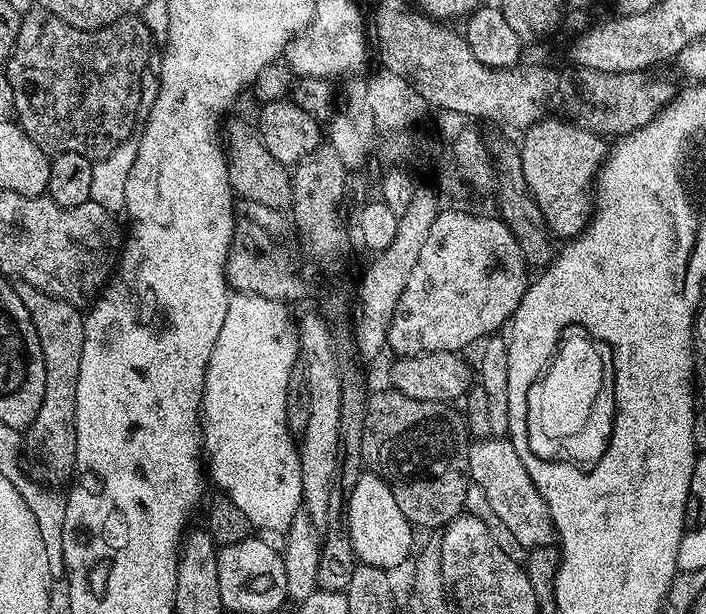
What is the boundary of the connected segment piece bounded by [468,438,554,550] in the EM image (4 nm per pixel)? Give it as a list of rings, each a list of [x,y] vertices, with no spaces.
[[[477,439],[468,450],[468,475],[471,483],[482,486],[490,501],[490,510],[502,518],[506,530],[514,534],[521,549],[546,548],[553,543],[554,529],[548,506],[526,472],[526,466],[522,466],[522,458],[518,458],[511,439]]]

